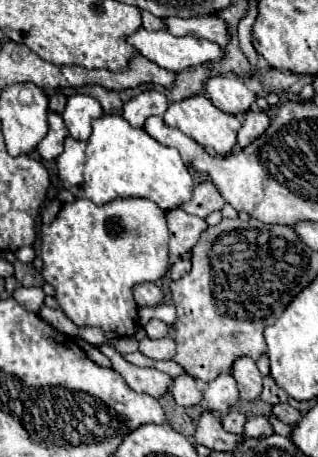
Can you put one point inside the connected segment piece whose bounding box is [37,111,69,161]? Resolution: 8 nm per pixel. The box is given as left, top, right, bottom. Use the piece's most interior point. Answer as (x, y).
(50, 148)

